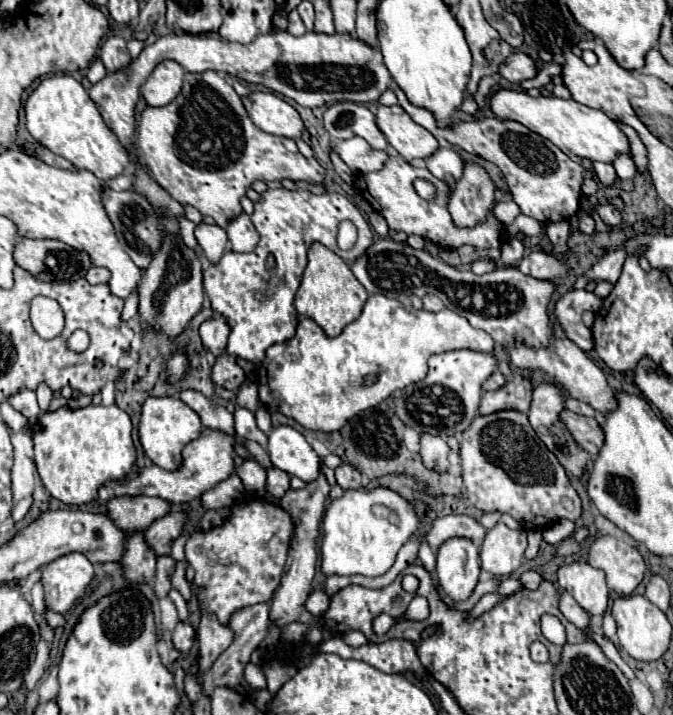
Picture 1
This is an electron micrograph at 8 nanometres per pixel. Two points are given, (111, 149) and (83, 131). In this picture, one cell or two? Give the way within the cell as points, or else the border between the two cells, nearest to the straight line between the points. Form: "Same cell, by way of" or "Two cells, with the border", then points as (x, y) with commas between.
Same cell, by way of (101, 139)

